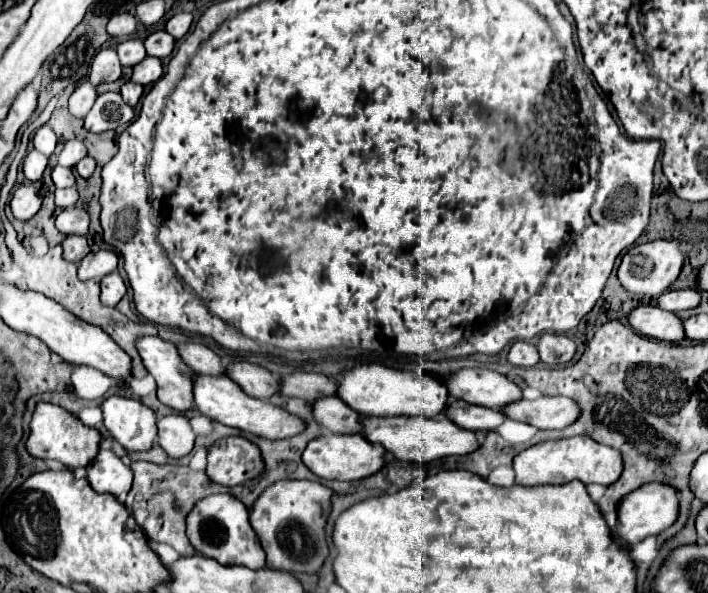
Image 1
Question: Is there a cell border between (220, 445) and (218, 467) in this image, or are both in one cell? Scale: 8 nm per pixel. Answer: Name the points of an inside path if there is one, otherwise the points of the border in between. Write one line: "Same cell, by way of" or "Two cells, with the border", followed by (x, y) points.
Same cell, by way of (221, 465)

